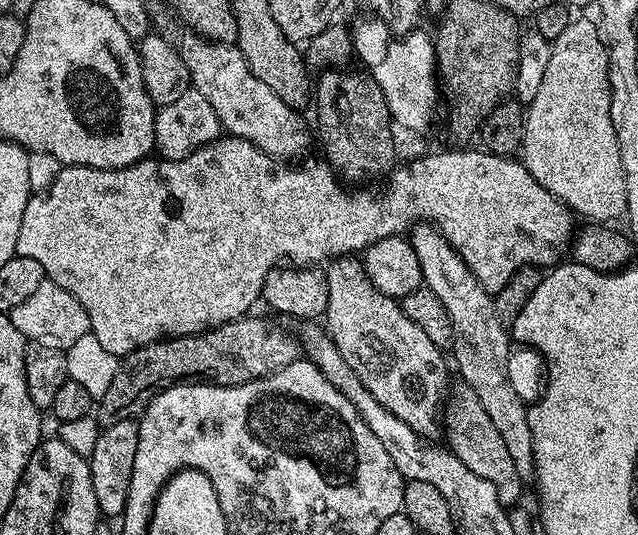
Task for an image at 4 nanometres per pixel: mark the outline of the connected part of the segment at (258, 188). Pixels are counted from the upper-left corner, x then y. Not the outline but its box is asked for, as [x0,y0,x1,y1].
[17,134,577,358]

